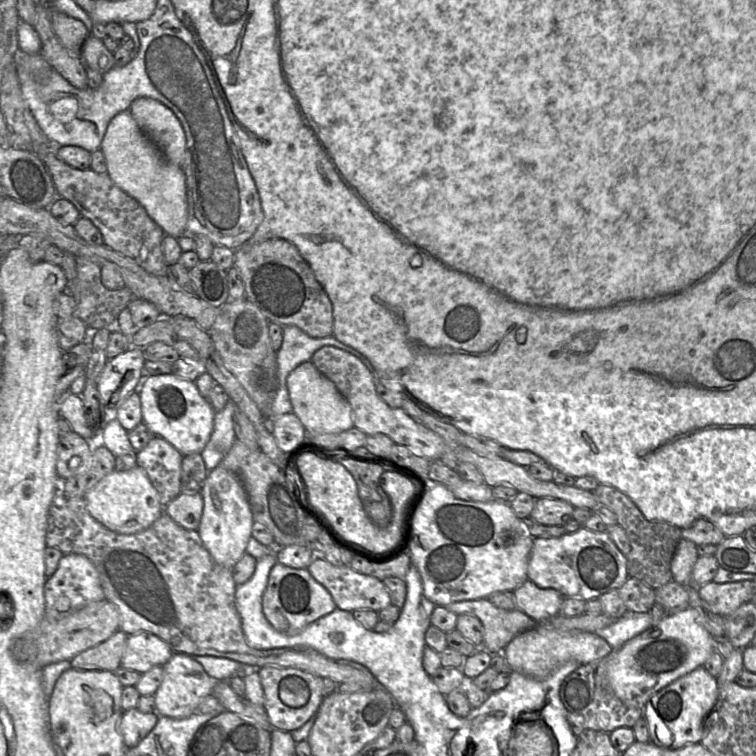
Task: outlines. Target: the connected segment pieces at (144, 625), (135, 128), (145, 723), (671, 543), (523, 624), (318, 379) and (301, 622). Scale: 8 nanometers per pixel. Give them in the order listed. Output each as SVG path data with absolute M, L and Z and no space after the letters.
M59 483L59 489L52 501L52 504L48 511L48 526L46 532L46 545L47 547L55 547L62 551L63 554L81 554L89 558L93 564L96 566L101 584L105 593L105 597L108 601L112 602L118 609L120 614L120 630L128 635L132 635L138 632L151 632L165 642L169 644L174 652L184 653L187 655L210 655L216 657L224 657L237 662L242 663L245 666L252 666L252 668L261 668L263 666L277 666L277 667L293 667L306 672L309 672L315 676L322 678L331 679L338 684L345 682L361 682L369 683L373 690L385 689L382 684L372 675L372 673L362 664L345 659L331 659L317 650L307 647L307 646L294 646L289 648L274 648L267 650L257 650L251 648L245 639L241 618L237 612L235 606L235 593L236 593L236 583L233 578L233 568L229 568L218 564L207 548L205 547L200 534L196 530L188 530L178 523L176 523L167 513L163 514L158 518L150 527L134 534L122 534L112 531L105 527L102 523L96 520L89 512L85 497L69 497L61 491L62 483Z
M129 109L112 118L99 149L106 159L110 179L134 198L166 235L182 237L188 218L185 174L180 166L169 163L163 157Z
M137 707L123 711L120 730L126 747L137 746L155 727L158 718L157 712L143 713Z
M599 484L592 492L599 504L616 514L617 524L624 529L629 538L631 550L626 556L629 577L639 579L654 590L672 581L671 561L682 539L681 529L665 521L646 519L637 505L613 486Z
M487 598L457 601L445 607L456 615L471 614L481 621L484 627L482 647L491 654L502 653L517 634L539 624L519 609L498 608Z
M311 363L298 365L287 378L293 413L300 419L307 434L336 434L354 427L352 409L336 386Z
M277 562L271 569L262 596L262 610L276 631L288 636L296 635L336 608L331 594L311 576L307 568L295 569Z

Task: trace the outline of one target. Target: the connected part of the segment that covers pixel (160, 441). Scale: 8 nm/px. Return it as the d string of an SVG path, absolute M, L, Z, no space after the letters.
M155 436L147 446L137 452L137 465L141 467L150 478L157 490L160 502L165 507L182 493L182 461L183 454L171 443L160 436Z

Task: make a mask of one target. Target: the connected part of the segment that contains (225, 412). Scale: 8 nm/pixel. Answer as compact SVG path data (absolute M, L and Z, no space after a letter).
M230 399L223 410L215 412L211 438L201 453L208 471L220 465L237 439L234 427L236 408Z

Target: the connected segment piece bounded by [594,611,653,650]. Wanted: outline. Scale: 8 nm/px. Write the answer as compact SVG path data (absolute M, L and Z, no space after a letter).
M629 612L616 619L609 626L594 631L605 639L613 650L619 649L627 641L653 625L651 612Z

